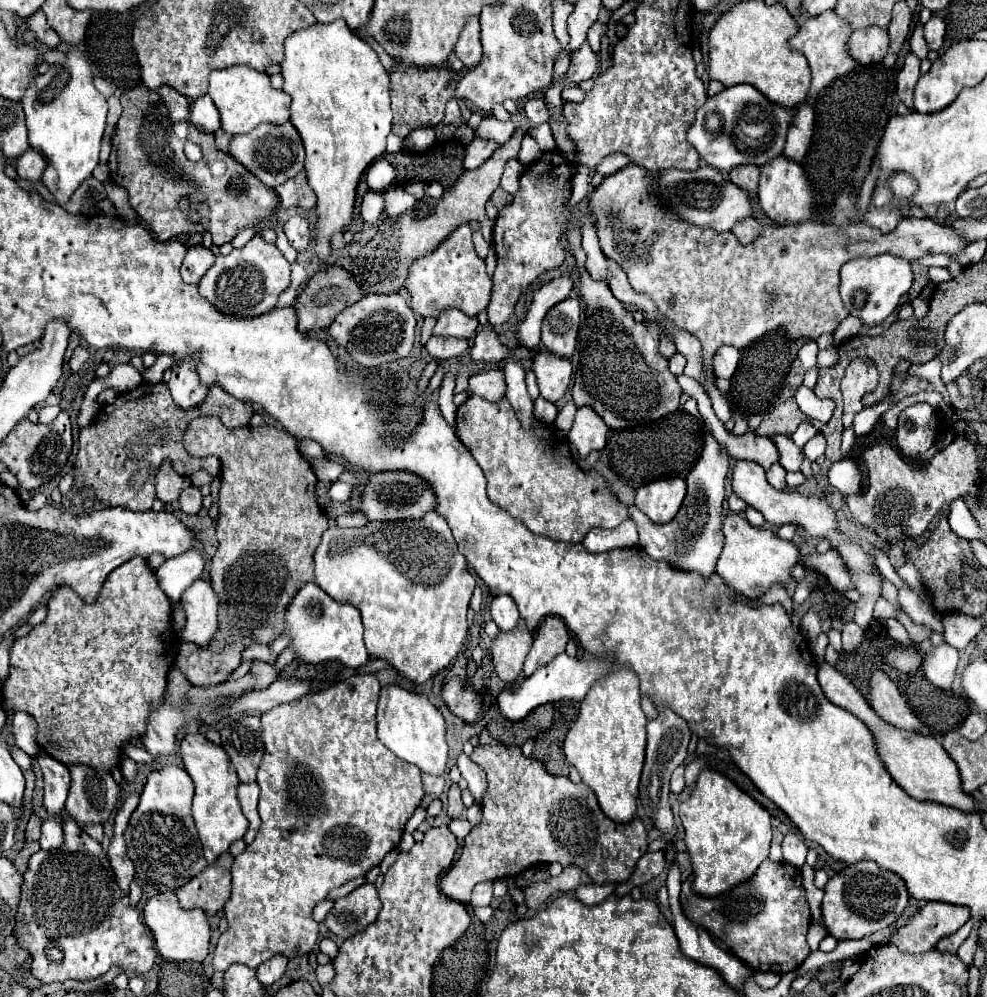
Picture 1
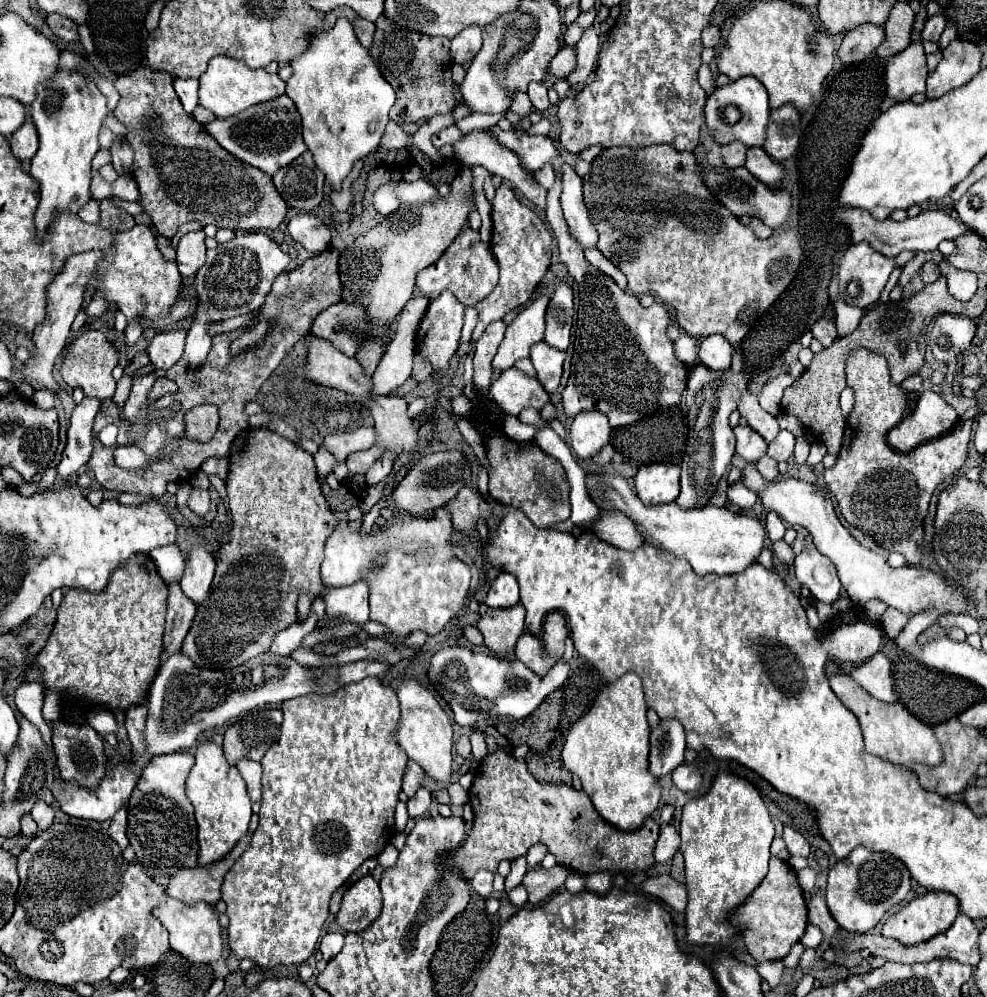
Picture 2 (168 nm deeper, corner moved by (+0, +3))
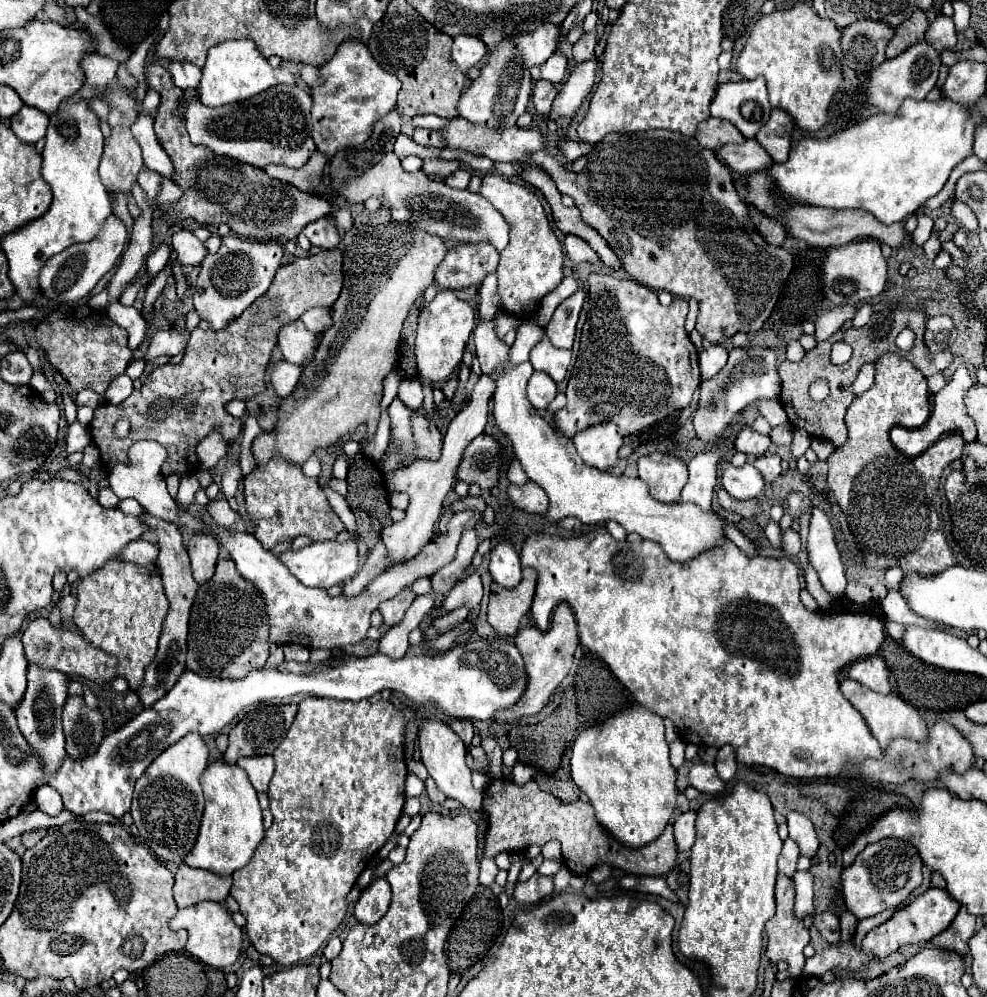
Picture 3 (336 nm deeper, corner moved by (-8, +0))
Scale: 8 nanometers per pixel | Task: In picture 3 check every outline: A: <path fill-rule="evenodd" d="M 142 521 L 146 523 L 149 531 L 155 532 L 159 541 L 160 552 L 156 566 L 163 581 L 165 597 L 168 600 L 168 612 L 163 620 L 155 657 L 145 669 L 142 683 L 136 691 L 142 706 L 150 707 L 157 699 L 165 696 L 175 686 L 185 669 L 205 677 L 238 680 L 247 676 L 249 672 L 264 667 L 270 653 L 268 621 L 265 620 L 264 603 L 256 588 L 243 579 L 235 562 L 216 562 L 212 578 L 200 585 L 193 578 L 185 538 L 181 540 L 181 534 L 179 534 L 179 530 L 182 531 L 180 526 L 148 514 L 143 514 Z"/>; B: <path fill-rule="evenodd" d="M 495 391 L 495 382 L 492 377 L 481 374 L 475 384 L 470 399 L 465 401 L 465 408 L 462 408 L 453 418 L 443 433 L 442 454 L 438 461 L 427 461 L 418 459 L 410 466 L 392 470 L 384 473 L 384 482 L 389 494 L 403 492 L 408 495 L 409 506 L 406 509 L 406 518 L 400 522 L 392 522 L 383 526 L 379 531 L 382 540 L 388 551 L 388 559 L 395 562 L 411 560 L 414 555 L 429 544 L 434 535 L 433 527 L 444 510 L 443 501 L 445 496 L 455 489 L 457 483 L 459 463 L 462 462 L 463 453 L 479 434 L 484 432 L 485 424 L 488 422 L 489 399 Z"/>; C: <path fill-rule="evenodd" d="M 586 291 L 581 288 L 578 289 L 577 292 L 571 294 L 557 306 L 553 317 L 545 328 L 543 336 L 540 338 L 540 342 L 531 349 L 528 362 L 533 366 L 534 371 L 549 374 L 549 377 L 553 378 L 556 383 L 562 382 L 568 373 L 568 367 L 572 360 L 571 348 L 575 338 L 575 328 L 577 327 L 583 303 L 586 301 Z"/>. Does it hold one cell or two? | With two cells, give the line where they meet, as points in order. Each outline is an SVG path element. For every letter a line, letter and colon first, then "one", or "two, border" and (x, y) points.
A: two, border (199, 584), (192, 598), (188, 618), (187, 648), (185, 652), (186, 668)
B: one
C: two, border (545, 331), (547, 337), (557, 347), (570, 349)

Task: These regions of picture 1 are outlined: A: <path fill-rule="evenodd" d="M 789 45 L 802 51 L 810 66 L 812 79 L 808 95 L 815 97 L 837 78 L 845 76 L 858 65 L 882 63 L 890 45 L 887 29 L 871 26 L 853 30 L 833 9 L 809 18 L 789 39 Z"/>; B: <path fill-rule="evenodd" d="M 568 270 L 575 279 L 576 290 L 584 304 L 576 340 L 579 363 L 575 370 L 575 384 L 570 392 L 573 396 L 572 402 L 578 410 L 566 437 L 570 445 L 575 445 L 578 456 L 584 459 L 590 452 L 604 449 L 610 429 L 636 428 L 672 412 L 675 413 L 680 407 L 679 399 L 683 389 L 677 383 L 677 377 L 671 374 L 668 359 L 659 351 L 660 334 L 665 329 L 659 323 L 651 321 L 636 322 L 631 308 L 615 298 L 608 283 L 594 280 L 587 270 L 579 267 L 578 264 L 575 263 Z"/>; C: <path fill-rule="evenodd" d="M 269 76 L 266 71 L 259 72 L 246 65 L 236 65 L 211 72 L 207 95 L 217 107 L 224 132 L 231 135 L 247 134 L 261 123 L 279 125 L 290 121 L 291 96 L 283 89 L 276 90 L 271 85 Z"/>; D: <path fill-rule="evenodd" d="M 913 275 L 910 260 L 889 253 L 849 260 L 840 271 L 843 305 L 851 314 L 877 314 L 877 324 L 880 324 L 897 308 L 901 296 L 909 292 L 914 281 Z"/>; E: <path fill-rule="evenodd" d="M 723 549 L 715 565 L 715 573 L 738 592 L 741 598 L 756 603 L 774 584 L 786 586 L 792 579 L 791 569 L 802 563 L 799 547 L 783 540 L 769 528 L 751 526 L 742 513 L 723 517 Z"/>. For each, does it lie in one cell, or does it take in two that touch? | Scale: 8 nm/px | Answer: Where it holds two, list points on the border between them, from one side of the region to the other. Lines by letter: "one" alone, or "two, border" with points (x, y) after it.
A: two, border (854, 31), (848, 36), (846, 47), (850, 56), (858, 64)
B: two, border (578, 409), (583, 405), (588, 405), (610, 428)
C: one
D: one
E: one

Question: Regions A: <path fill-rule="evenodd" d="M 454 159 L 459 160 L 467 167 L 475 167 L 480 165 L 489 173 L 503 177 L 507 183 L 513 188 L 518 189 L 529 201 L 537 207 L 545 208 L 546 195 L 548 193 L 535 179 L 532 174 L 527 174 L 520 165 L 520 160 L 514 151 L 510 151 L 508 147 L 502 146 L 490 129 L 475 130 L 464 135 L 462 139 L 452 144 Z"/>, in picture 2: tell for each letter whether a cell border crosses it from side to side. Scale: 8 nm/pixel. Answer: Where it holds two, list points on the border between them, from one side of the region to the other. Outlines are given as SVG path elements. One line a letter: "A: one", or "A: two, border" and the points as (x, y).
A: one

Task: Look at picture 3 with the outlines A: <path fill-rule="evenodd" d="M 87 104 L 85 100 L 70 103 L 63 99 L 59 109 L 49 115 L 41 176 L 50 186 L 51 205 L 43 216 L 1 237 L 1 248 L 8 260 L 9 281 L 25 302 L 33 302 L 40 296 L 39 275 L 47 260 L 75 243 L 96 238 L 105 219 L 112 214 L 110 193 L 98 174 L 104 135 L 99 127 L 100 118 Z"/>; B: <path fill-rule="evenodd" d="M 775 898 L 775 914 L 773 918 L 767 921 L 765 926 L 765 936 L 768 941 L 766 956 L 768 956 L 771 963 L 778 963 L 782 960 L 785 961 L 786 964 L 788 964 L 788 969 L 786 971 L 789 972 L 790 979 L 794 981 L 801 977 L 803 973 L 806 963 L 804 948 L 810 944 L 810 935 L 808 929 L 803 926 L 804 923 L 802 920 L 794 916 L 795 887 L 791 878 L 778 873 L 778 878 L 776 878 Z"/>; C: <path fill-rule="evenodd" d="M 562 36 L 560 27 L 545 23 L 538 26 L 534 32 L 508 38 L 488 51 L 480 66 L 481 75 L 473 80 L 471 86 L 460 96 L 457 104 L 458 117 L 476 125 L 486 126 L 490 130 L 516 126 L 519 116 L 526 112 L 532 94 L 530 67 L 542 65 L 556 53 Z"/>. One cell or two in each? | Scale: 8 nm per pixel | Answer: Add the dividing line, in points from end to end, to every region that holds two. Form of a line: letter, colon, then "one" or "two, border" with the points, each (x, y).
A: one
B: one
C: one

